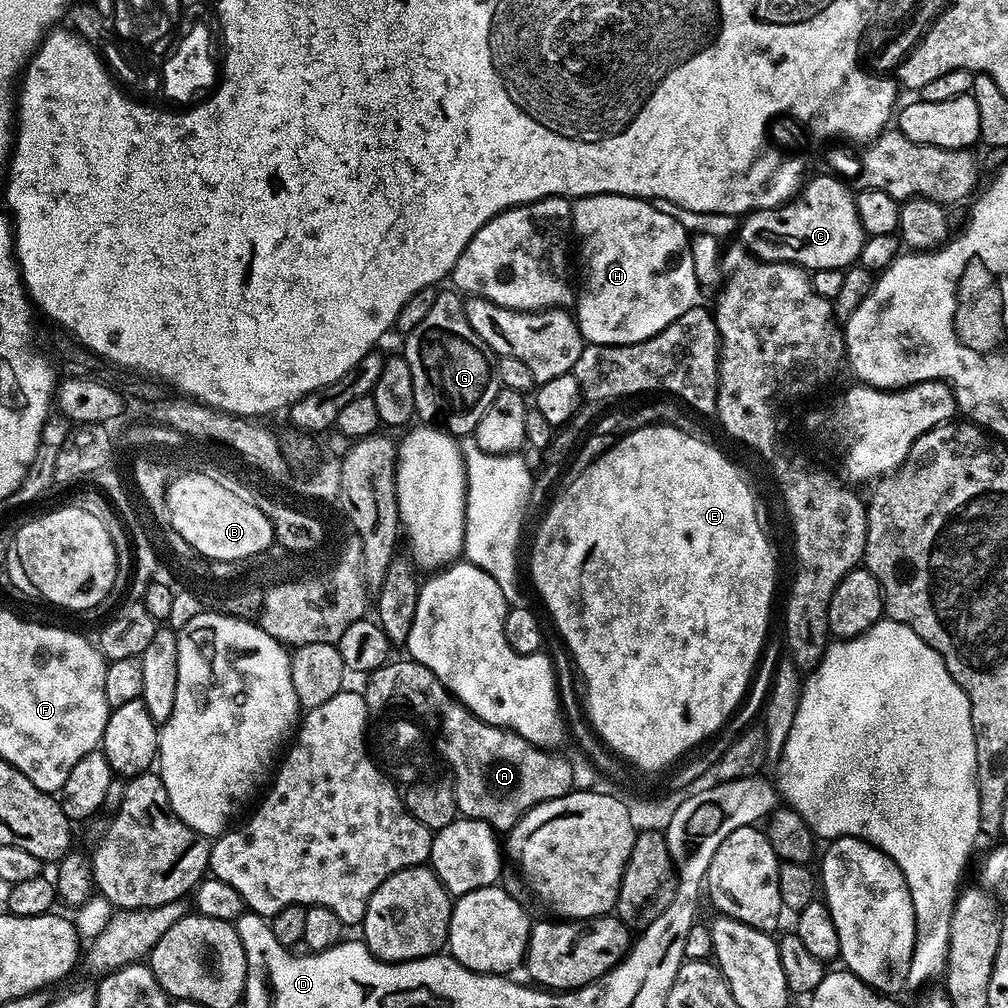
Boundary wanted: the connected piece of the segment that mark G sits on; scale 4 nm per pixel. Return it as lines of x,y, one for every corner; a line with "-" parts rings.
441,291
434,306
418,326
407,333
402,354
410,362
414,377
414,406
416,416
425,425
444,429
451,436
471,437
478,418
486,414
486,406
500,392
493,353
474,334
474,326
464,316
464,300
455,291

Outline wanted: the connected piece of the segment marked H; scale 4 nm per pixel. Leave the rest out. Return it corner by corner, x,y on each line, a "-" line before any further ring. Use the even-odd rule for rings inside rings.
590,194
589,196
578,196
571,201
572,205
572,231
575,239
580,239
580,256
584,259
584,289
579,289
574,300
574,315
576,325
584,335
585,341
590,344
637,344
646,338
654,338
670,322
682,318
686,310
697,307
696,295
702,292
698,278
694,274
694,261
691,258
691,246
689,244
690,234
670,214
662,214
658,211
655,203
642,200
638,196
623,196
622,194

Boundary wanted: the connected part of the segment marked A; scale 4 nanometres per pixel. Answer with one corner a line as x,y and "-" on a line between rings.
411,658
403,659
389,659
381,668
367,673
368,681
362,685
364,701
368,708
412,704
432,728
440,728
440,752
448,752
444,760
456,764
450,776
460,776
456,810
461,817
486,822
497,833
507,834
534,806
573,791
567,755
559,756
559,751
534,746
508,728
482,722
434,678
429,668

